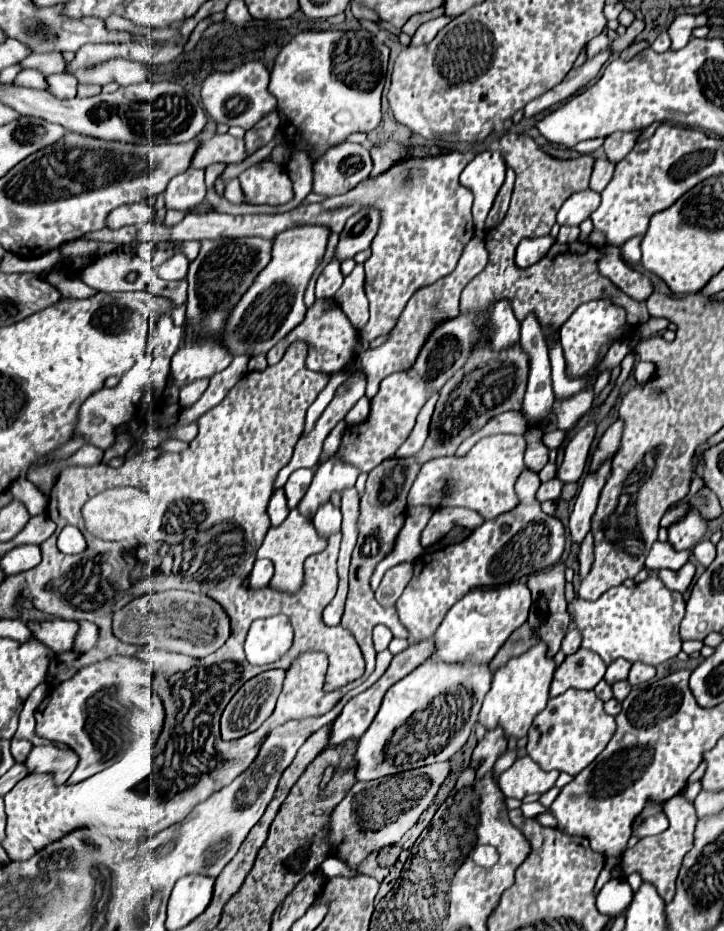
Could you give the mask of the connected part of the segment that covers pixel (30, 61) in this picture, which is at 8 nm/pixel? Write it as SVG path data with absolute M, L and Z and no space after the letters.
M32 54L18 64L20 64L20 68L34 68L34 70L42 72L44 76L66 70L66 62L64 62L62 54Z

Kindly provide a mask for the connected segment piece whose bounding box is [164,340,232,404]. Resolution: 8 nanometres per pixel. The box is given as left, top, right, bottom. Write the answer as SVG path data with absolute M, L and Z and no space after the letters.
M200 340L200 344L184 344L184 348L180 348L180 352L176 352L172 358L170 382L164 390L164 402L176 404L178 394L186 384L200 378L212 378L214 374L228 368L230 362L232 356L228 356L220 344L212 344L212 340Z

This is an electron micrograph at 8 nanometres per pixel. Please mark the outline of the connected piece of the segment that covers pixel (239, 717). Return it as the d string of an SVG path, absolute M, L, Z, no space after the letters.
M266 670L254 678L250 678L236 694L234 698L228 702L224 714L222 714L222 738L224 740L234 740L234 738L240 738L244 734L250 734L254 732L256 728L260 728L260 724L272 714L274 706L276 706L276 700L282 692L282 684L284 684L284 678L286 678L286 670Z

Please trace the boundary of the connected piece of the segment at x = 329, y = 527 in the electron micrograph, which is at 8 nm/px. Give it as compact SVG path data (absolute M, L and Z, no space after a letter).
M324 504L324 508L318 508L316 516L312 518L316 532L320 534L320 538L328 538L330 534L340 532L340 524L342 524L342 514L338 508L334 508L332 504Z

